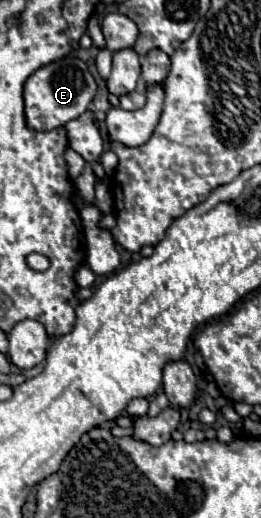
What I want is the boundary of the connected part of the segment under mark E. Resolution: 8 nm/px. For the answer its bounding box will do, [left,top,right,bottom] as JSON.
[24,57,96,131]

